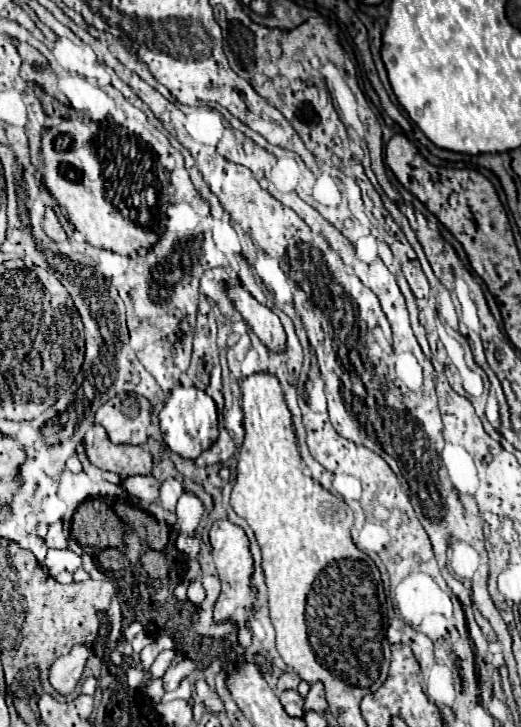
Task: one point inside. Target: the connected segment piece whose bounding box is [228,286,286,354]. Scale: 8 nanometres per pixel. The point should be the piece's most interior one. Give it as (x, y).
(265, 324)

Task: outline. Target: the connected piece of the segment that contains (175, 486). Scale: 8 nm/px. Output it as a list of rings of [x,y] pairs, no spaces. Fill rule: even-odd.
[[[174,478],[165,480],[160,487],[160,503],[170,512],[175,512],[178,499],[183,494],[183,487]]]

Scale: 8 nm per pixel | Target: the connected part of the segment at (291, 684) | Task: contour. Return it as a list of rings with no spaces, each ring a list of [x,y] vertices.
[[[284,672],[284,674],[280,676],[280,680],[278,680],[278,686],[276,686],[276,690],[278,690],[278,692],[282,692],[282,690],[288,690],[288,688],[296,690],[296,688],[298,688],[298,682],[300,682],[300,676],[298,676],[296,672]]]

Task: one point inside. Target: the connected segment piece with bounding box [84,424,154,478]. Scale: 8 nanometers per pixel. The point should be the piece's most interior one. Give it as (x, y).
(124, 459)

